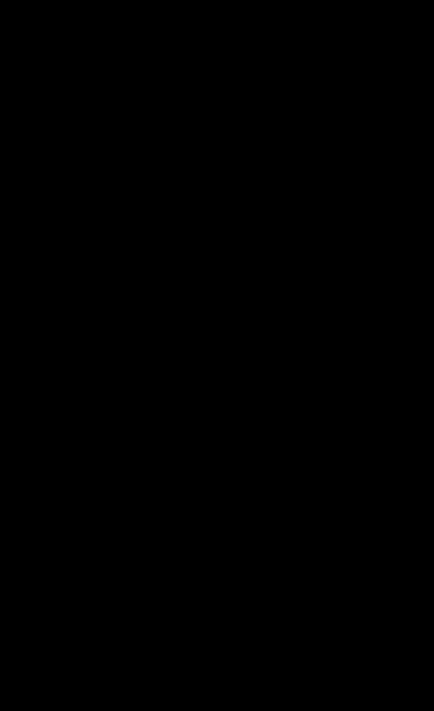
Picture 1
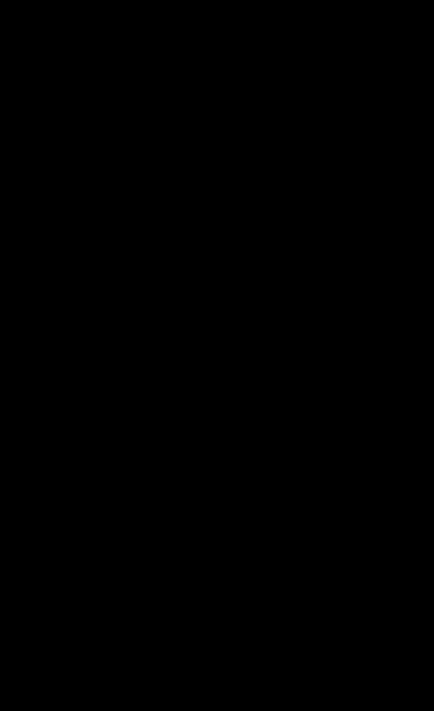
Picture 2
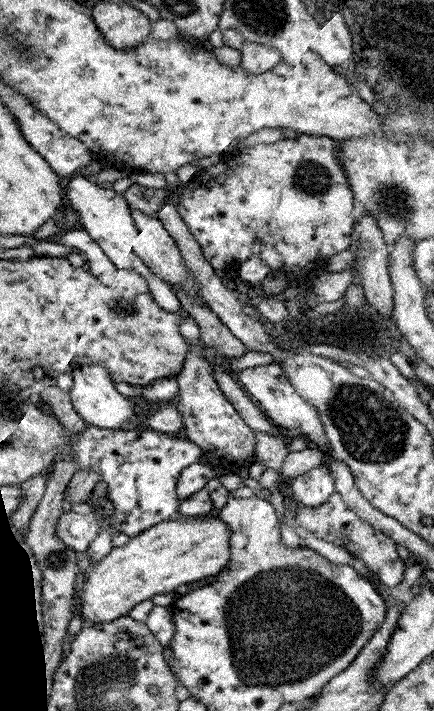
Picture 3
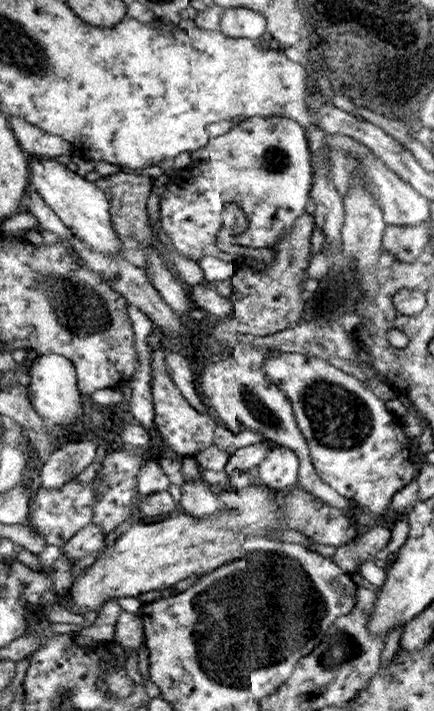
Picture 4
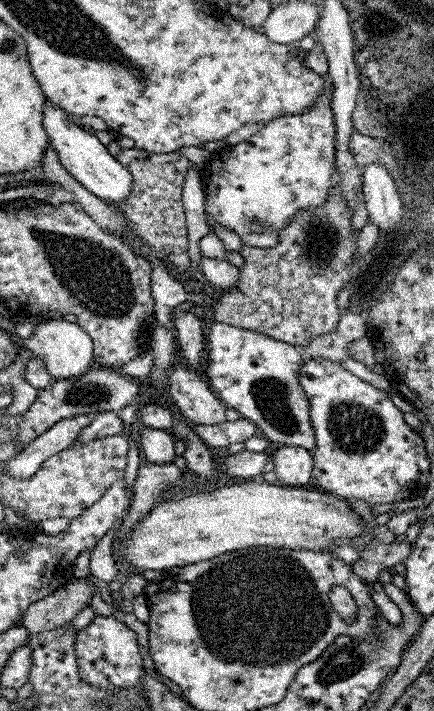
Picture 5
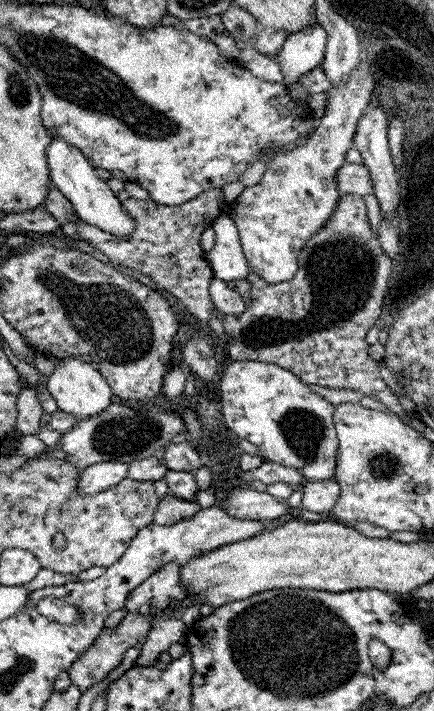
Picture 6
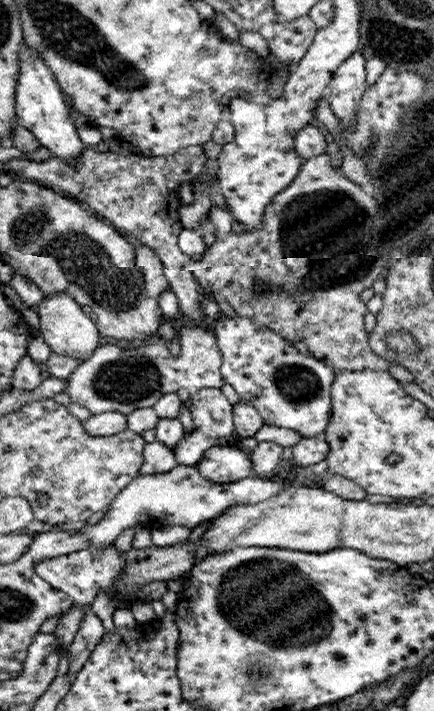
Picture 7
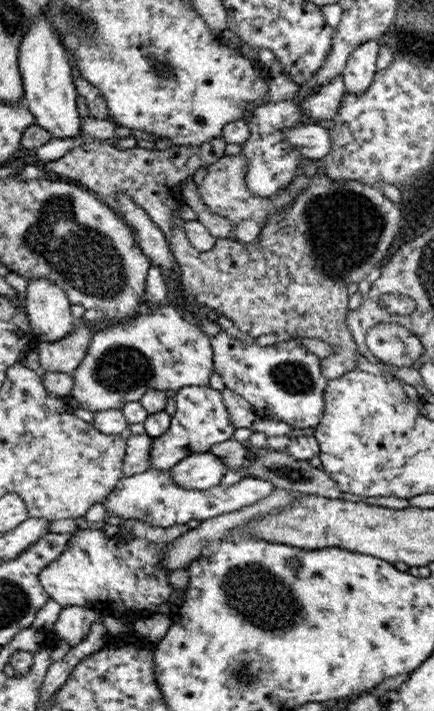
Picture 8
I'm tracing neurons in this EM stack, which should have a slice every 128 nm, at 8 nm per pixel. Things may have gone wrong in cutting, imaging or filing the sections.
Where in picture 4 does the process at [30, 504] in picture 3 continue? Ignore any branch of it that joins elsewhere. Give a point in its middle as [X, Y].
[13, 460]

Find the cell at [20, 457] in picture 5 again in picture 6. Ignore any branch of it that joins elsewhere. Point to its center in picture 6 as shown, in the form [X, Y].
[100, 476]

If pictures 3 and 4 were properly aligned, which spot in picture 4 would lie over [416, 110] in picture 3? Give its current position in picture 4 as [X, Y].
[373, 96]

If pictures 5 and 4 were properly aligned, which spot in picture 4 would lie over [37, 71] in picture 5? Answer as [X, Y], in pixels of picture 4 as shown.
[3, 101]

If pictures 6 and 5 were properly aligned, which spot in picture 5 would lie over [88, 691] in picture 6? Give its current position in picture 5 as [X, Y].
[53, 642]

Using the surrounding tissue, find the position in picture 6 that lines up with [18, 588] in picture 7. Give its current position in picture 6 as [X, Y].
[37, 639]

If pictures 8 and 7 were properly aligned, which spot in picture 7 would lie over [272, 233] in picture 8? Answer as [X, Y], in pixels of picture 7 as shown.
[259, 233]

